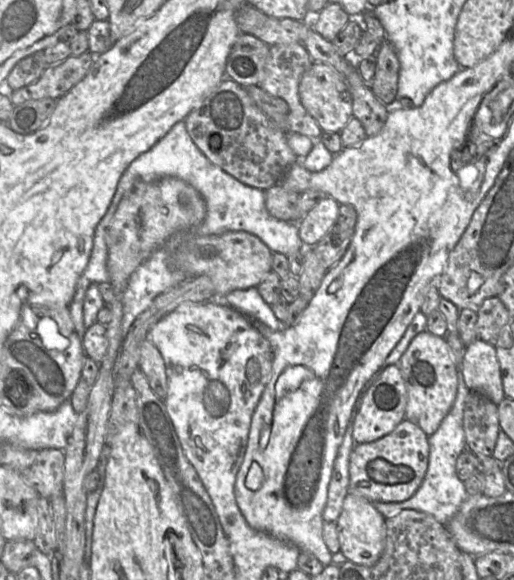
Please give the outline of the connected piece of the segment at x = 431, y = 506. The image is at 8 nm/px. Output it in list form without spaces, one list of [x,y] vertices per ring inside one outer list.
[[[459,370],[455,402],[437,431],[428,437],[428,467],[418,490],[413,496],[402,502],[372,502],[375,508],[385,518],[395,516],[402,510],[412,509],[430,514],[441,524],[446,524],[456,514],[462,503],[468,497],[464,482],[456,474],[456,461],[458,456],[467,448],[463,429],[463,411],[469,394],[470,390],[466,386],[463,375]]]

